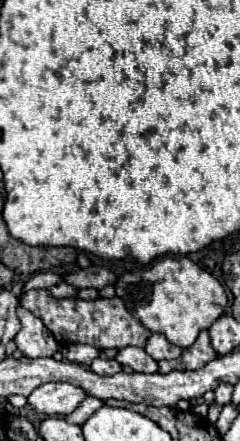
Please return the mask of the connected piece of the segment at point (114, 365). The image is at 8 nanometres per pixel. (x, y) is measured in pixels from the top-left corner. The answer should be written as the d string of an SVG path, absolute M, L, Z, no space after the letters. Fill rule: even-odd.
M94 359L90 369L98 375L116 375L122 371L122 365L116 361L116 359Z

